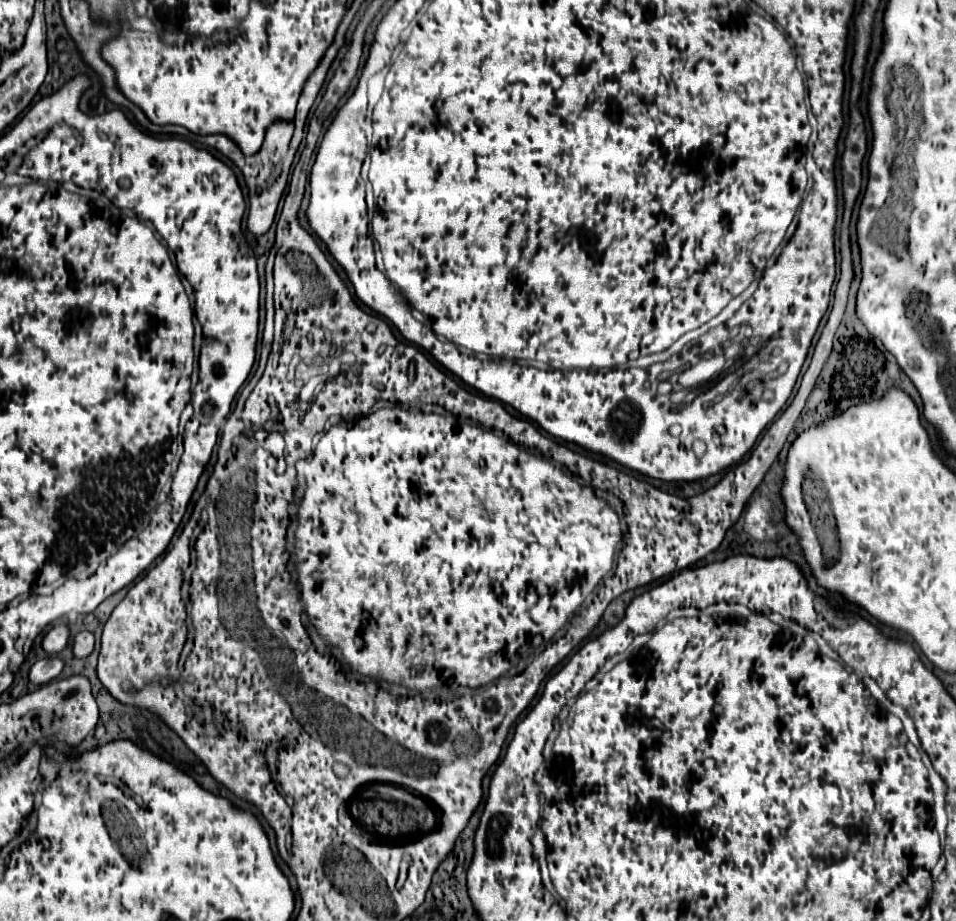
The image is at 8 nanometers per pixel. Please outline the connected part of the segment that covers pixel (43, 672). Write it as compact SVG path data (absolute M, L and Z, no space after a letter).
M45 657L39 659L31 669L29 669L29 681L33 685L45 685L49 681L53 681L63 669L63 661L57 657Z

